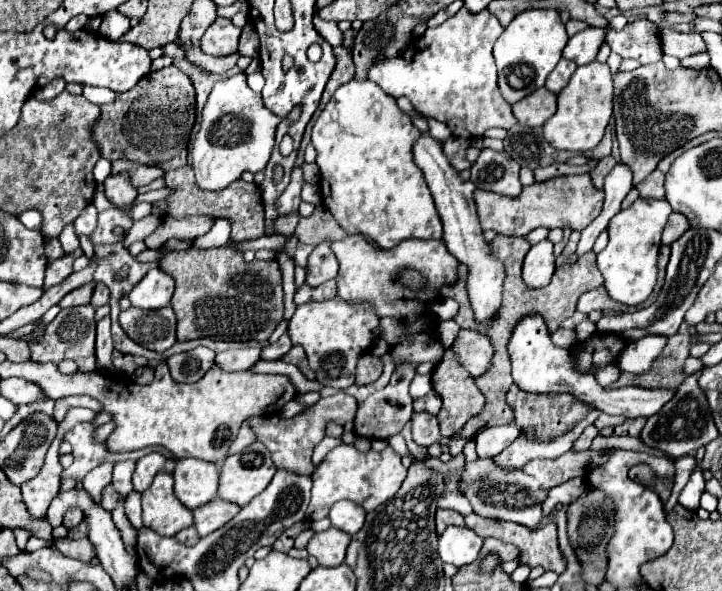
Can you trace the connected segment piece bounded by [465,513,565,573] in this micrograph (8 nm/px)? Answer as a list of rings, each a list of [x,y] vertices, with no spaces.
[[[475,513],[465,517],[465,525],[469,529],[473,529],[479,537],[495,537],[499,541],[513,543],[521,551],[521,563],[527,563],[529,567],[541,565],[545,571],[555,571],[555,573],[561,573],[565,569],[565,559],[563,559],[563,555],[559,551],[559,545],[557,545],[557,527],[555,525],[547,525],[547,527],[543,527],[539,531],[529,531],[527,527],[523,527],[519,523],[513,523],[513,521],[499,523],[499,521],[491,521],[491,519],[479,517]]]

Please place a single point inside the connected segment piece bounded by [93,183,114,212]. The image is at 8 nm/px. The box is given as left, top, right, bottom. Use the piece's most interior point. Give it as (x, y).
(100, 201)

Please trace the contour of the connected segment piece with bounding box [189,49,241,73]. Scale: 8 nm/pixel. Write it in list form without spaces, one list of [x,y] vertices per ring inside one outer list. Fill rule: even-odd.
[[[191,49],[191,51],[189,51],[189,59],[191,59],[193,63],[205,67],[207,71],[211,69],[211,73],[225,73],[225,71],[229,71],[231,67],[237,65],[237,59],[239,59],[239,57],[241,57],[239,53],[231,53],[231,55],[227,55],[227,57],[211,57],[211,55],[201,53],[199,49]]]

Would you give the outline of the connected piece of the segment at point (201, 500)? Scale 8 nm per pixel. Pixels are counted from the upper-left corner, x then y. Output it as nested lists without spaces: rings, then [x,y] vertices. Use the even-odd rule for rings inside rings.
[[[179,459],[173,471],[173,479],[175,495],[187,509],[201,507],[217,495],[219,471],[215,463],[199,459]]]

